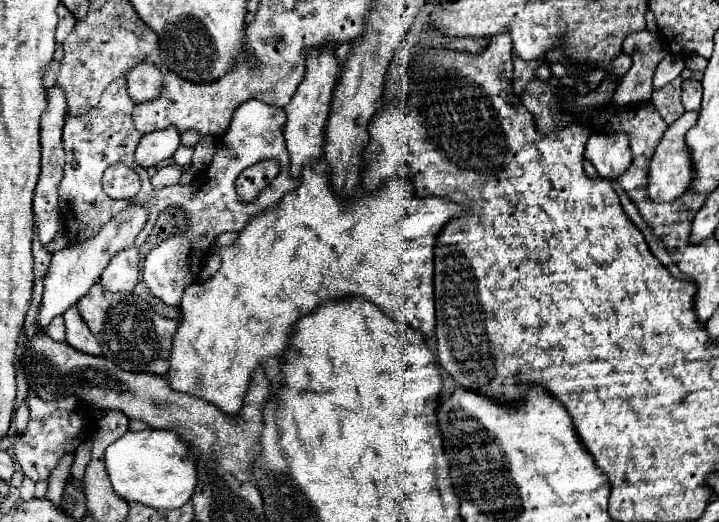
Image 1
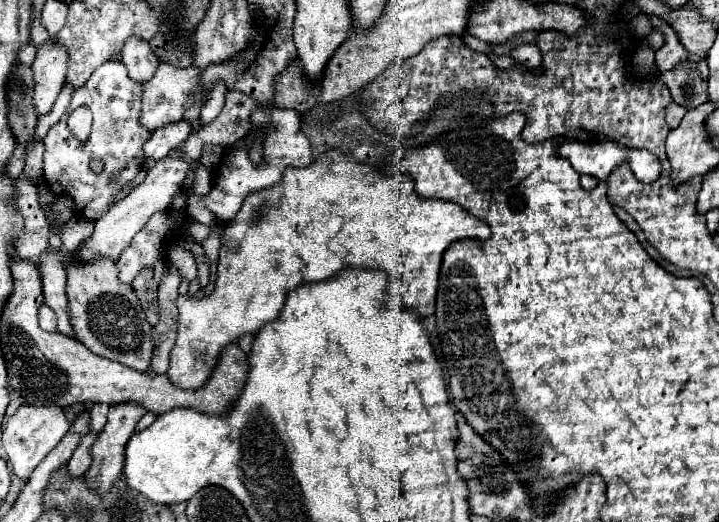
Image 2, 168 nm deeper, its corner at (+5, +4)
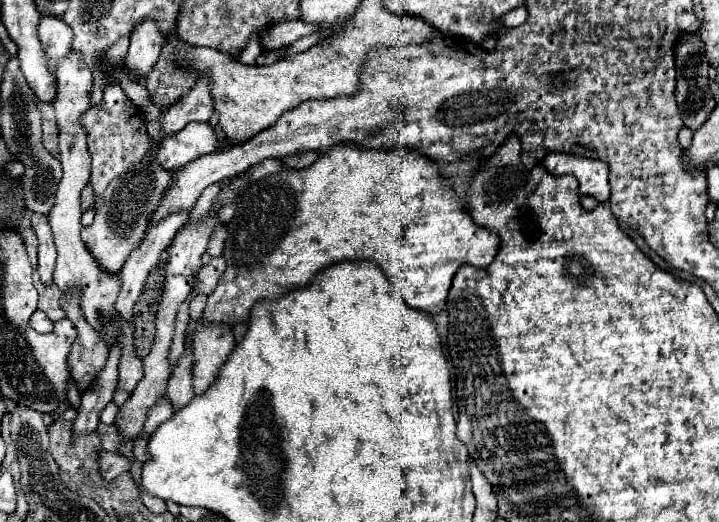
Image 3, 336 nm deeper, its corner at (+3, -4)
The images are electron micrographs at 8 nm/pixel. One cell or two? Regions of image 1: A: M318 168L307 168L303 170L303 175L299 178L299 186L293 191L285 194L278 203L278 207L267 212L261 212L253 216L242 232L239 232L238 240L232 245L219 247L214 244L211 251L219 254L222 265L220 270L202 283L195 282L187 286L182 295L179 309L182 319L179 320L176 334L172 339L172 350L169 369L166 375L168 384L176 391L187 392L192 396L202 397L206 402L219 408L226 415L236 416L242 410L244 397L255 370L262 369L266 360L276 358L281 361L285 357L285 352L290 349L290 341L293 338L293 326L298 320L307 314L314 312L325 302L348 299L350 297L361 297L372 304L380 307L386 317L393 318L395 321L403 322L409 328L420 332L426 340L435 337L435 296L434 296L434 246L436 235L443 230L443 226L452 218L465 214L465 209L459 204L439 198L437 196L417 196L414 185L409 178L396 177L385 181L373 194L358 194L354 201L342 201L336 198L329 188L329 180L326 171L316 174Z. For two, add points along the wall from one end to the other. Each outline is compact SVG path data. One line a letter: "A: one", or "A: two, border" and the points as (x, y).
A: one

